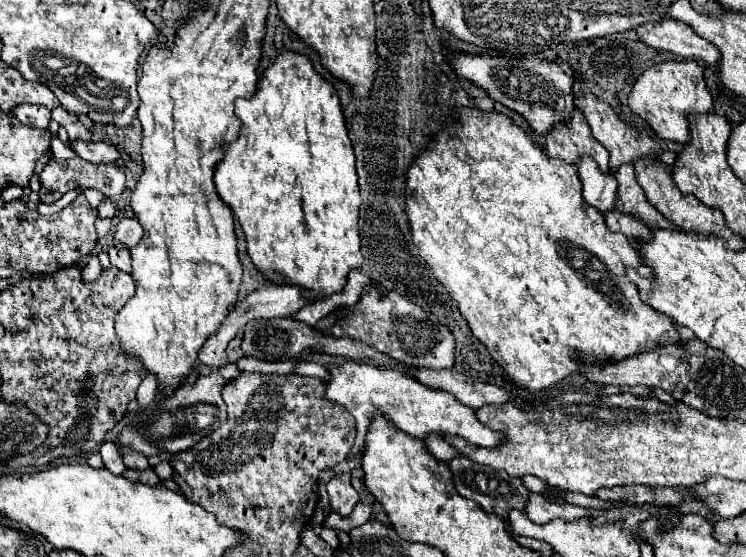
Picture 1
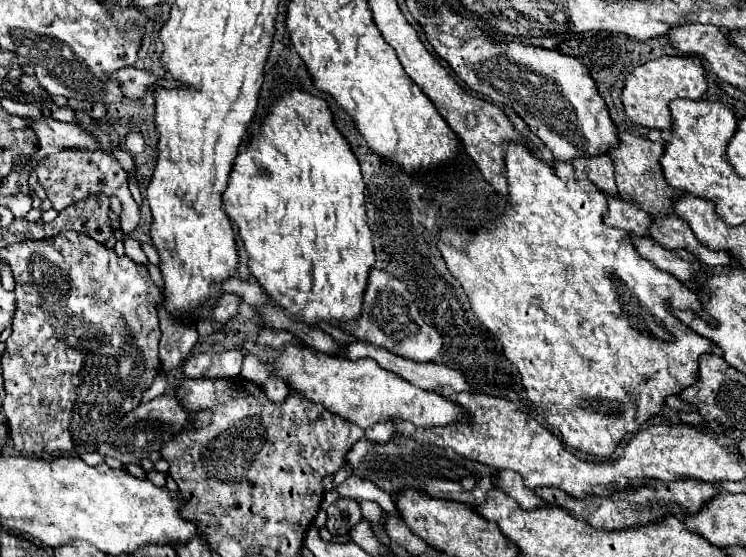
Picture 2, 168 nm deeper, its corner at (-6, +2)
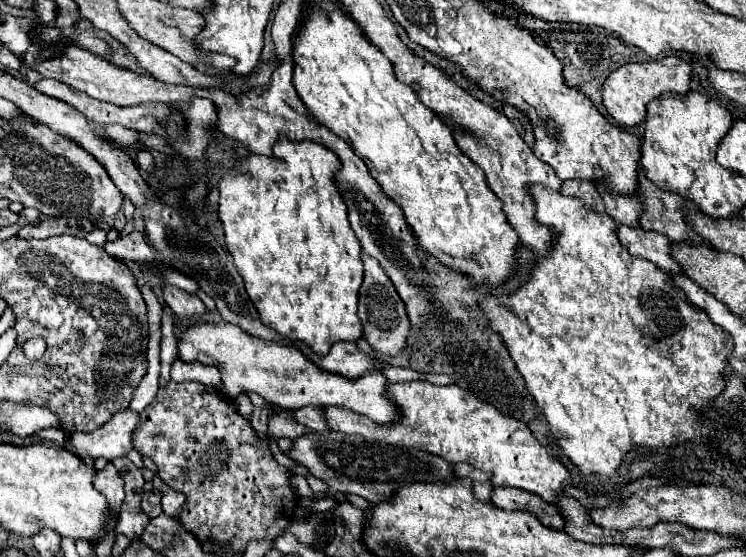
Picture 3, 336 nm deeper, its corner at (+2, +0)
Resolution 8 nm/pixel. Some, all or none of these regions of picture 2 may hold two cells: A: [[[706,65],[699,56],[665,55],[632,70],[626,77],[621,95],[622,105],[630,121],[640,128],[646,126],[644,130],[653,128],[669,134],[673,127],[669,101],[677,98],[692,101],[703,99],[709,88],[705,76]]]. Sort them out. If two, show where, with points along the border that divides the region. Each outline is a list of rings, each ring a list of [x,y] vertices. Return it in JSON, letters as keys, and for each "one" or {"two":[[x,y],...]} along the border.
{"A":"one"}

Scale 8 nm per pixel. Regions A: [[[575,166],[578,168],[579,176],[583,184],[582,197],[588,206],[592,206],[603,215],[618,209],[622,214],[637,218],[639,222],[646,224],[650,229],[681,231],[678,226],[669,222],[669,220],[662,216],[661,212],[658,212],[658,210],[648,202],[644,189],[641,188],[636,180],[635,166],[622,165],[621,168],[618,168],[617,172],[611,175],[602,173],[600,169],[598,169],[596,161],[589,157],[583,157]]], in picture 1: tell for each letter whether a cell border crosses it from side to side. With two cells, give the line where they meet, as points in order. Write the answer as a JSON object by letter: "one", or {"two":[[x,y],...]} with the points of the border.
{"A":{"two":[[613,174],[617,182],[616,209]]}}

